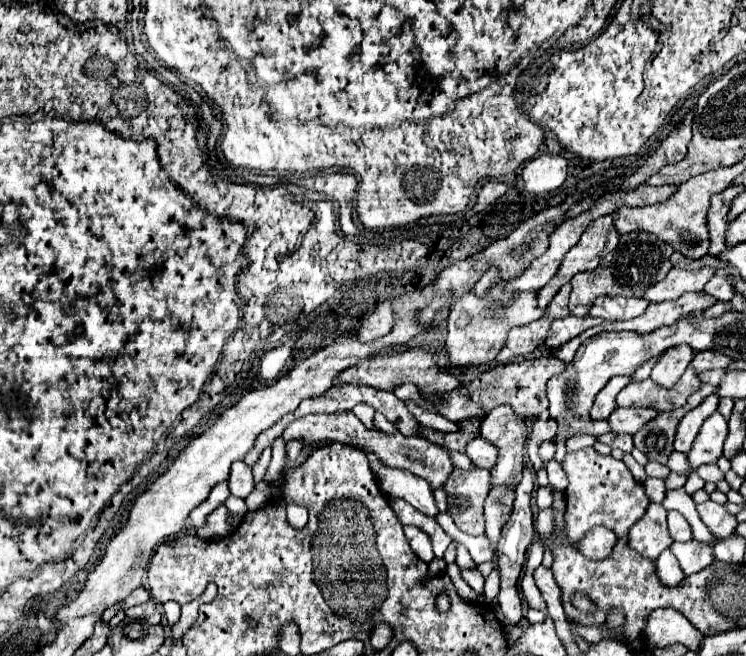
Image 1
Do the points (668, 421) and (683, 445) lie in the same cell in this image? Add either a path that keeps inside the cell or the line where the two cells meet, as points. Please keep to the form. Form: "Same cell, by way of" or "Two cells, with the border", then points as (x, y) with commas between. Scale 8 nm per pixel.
Two cells, with the border (674, 451), (674, 439), (679, 422), (693, 408), (696, 408), (703, 400), (706, 400), (711, 394), (715, 393)

